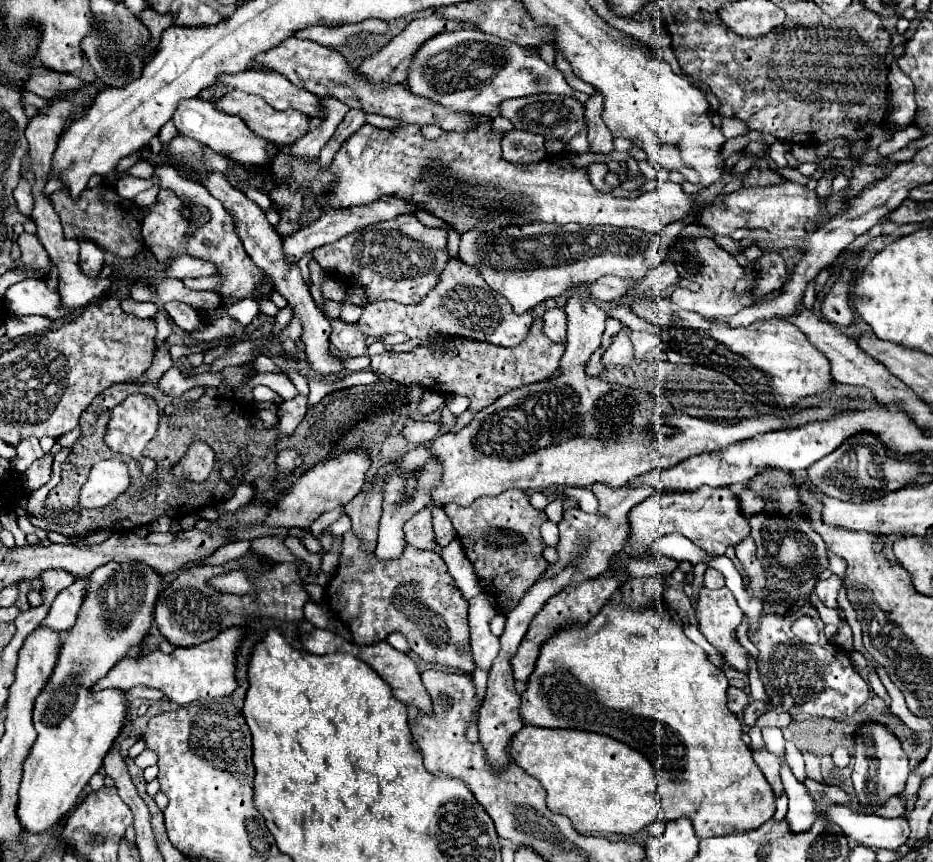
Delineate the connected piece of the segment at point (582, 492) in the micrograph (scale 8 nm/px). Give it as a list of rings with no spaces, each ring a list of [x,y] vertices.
[[[566,488],[566,494],[568,496],[574,496],[578,500],[578,506],[584,510],[584,512],[596,512],[598,510],[598,500],[594,498],[594,494],[586,488]]]

